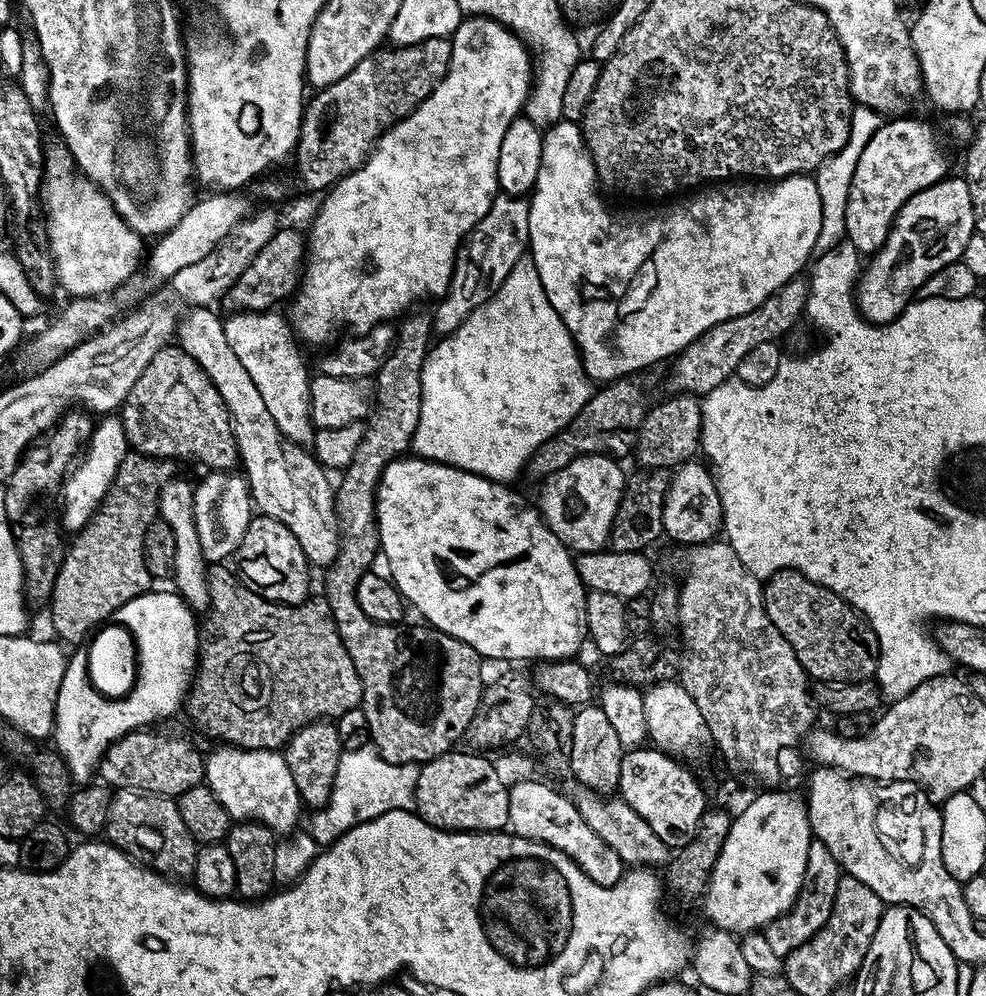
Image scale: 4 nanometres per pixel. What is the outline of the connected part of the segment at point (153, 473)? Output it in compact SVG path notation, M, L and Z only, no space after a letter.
M135 450L128 451L122 458L114 482L108 488L108 495L88 525L71 537L58 570L58 578L52 587L52 628L61 636L56 635L61 641L69 640L72 644L79 640L87 641L101 625L111 620L122 605L153 587L154 578L146 570L144 561L144 539L150 522L158 518L160 486L177 475L175 467L177 465L171 459L146 456Z

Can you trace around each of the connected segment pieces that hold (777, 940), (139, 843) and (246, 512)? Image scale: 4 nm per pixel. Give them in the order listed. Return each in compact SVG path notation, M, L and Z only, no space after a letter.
M813 839L808 857L806 858L806 874L800 887L800 893L796 896L796 901L792 904L791 910L783 912L777 920L770 920L762 929L770 950L782 958L788 956L798 946L802 946L822 926L826 926L826 918L830 918L830 910L834 910L834 898L838 894L838 882L842 875L840 863L826 850L826 846L820 840Z
M132 788L117 789L107 812L105 831L110 843L136 863L176 878L191 877L198 845L190 830L186 830L173 797Z
M212 470L201 484L195 485L194 522L198 525L198 540L202 542L202 554L208 564L223 564L235 557L254 515L247 479L236 474L232 470Z

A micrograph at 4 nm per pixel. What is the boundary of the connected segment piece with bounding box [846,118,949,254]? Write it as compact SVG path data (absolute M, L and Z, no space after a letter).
M892 118L889 122L881 123L876 129L876 133L870 138L870 142L866 142L866 150L862 150L862 158L858 158L858 166L854 166L854 178L850 182L850 194L848 195L848 205L846 206L846 239L854 242L854 246L861 254L875 254L884 243L888 241L888 235L892 229L892 224L896 220L898 210L902 210L902 206L914 194L918 194L923 188L929 188L931 184L937 184L938 181L945 179L949 175L948 160L944 157L944 152L940 149L940 140L936 137L936 132L928 124L923 124L920 120L896 120L900 118Z

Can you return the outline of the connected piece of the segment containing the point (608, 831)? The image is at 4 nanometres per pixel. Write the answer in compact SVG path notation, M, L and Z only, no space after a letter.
M576 786L576 789L570 793L570 799L576 805L578 813L581 814L587 826L590 826L590 829L594 830L610 848L617 852L625 865L632 868L659 868L658 866L663 867L670 862L672 850L658 838L658 834L654 833L654 830L646 823L646 818L642 818L642 814L635 812L625 800L601 799L591 788L583 786Z

